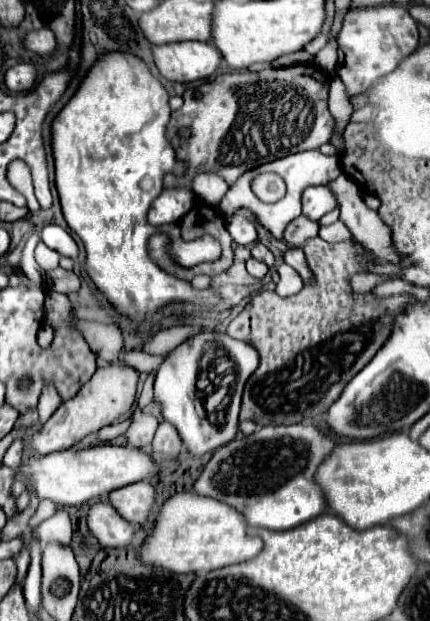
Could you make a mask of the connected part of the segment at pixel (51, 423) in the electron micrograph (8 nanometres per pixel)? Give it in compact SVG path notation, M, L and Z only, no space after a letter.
M100 366L94 372L94 378L86 382L80 392L68 400L62 402L60 408L52 414L52 418L32 436L30 446L36 454L52 454L56 450L66 450L78 444L84 436L98 432L102 426L110 426L116 420L120 420L126 412L130 412L134 400L136 400L136 386L138 386L140 372L130 366Z

